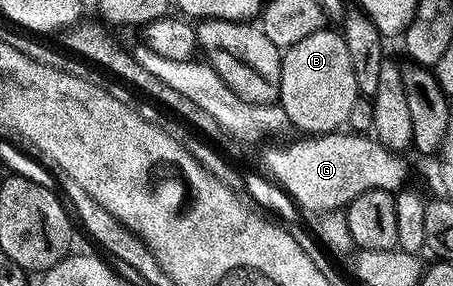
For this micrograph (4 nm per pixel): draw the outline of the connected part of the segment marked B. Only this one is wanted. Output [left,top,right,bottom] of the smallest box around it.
[278,29,358,137]

